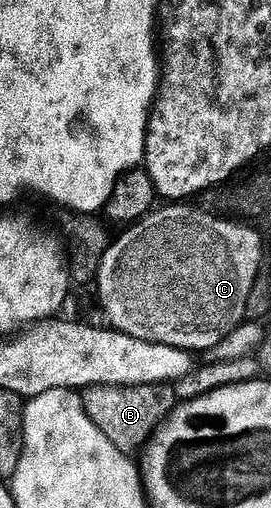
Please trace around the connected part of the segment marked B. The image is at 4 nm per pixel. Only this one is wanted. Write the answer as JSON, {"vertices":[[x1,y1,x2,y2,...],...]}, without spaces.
{"vertices":[[172,383,134,384,118,386,115,384,97,384,80,393,85,413,107,434,120,452,134,454,162,427,163,421,179,403,179,397]]}

